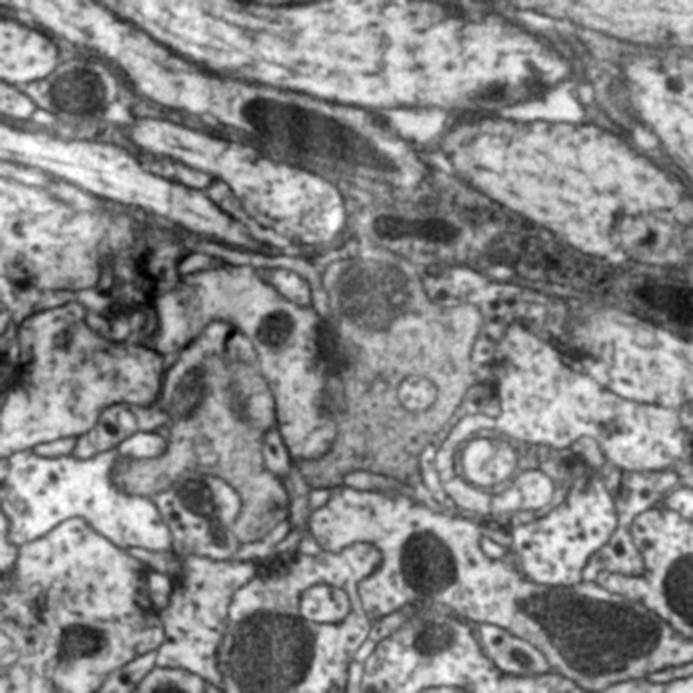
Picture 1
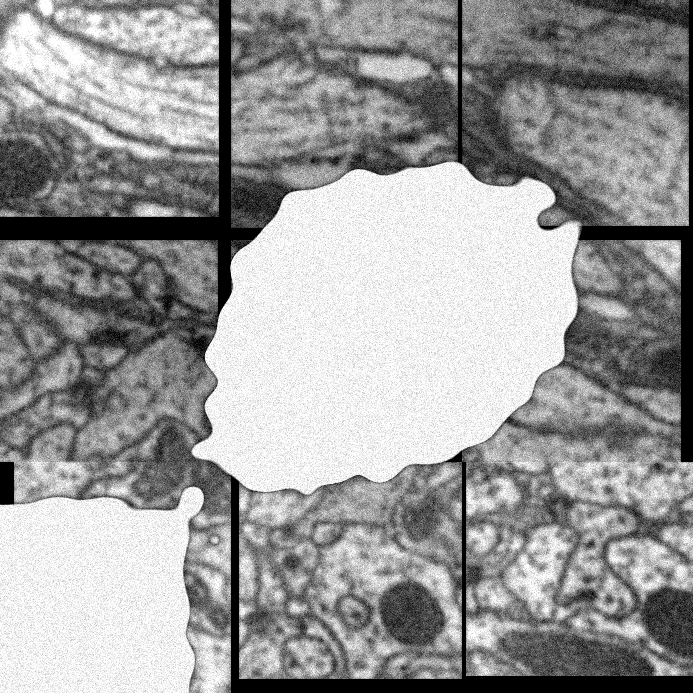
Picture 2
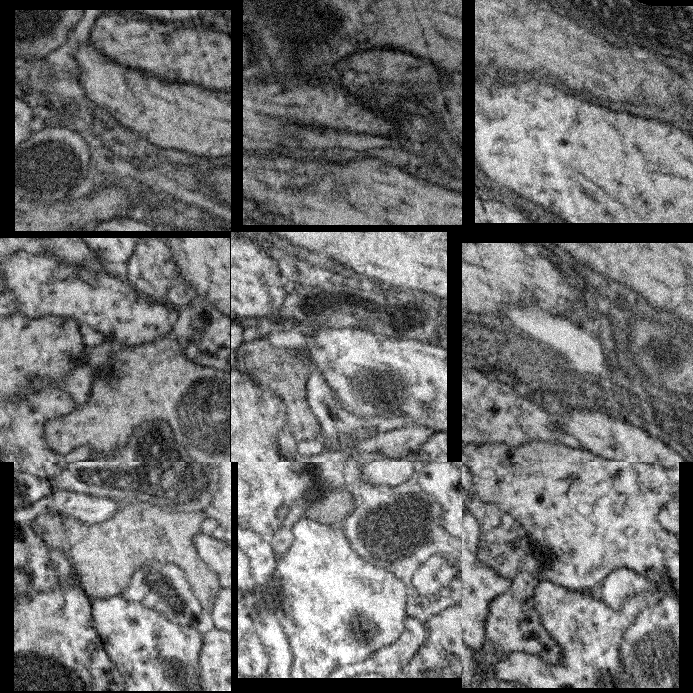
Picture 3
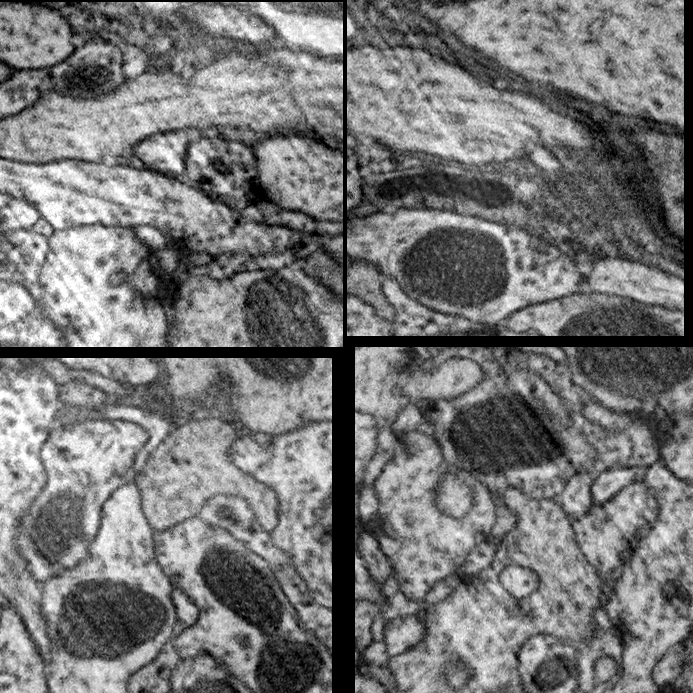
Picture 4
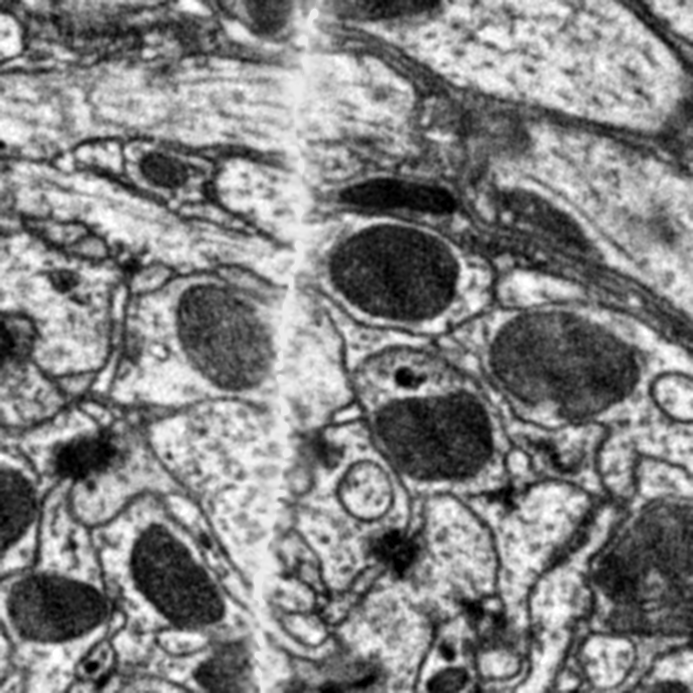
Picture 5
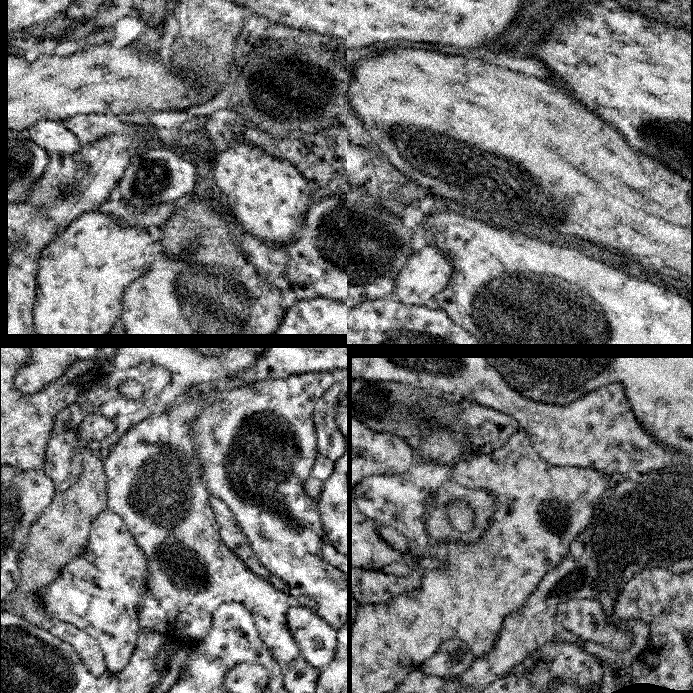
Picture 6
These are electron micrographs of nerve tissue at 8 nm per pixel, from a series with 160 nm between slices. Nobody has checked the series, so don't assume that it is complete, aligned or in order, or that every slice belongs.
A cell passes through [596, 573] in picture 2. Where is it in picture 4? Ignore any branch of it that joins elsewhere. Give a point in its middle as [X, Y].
[605, 484]

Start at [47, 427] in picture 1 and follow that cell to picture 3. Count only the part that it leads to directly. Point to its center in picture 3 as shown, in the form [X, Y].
[10, 351]

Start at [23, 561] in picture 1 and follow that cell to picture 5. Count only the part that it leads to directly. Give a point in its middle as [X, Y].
[54, 614]

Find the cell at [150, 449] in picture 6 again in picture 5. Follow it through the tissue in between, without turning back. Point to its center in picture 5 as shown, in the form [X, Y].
[153, 572]

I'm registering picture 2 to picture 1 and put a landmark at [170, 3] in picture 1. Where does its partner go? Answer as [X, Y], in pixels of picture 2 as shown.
[102, 69]

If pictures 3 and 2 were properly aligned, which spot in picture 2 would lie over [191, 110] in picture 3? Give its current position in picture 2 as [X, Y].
[148, 97]

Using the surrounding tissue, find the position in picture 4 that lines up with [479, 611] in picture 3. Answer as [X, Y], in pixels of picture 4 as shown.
[594, 500]

